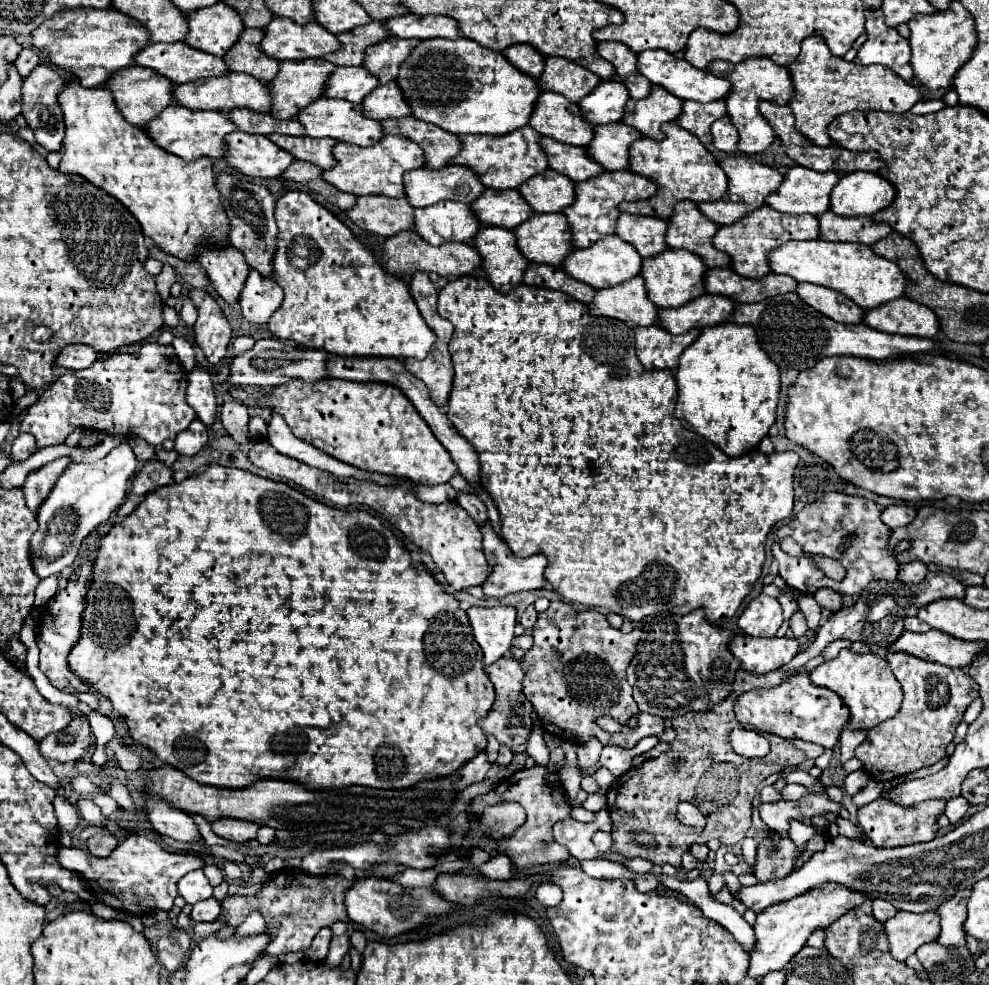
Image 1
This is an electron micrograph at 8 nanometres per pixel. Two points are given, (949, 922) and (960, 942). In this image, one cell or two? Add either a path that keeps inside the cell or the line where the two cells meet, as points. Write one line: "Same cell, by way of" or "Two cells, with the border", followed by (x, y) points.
Same cell, by way of (951, 932)

